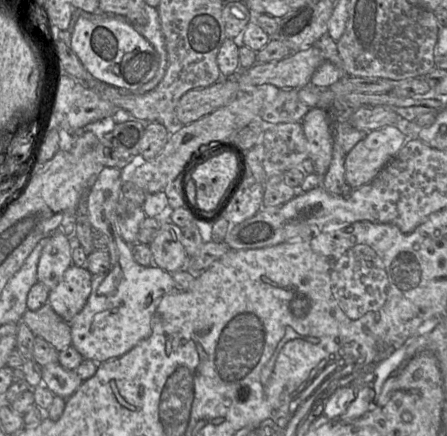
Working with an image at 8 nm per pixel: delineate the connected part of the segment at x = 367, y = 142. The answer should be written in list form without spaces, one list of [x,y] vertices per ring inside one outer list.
[[[396,125],[368,132],[345,156],[346,183],[356,189],[371,182],[406,141]]]

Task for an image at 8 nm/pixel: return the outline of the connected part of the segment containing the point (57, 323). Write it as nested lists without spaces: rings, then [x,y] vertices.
[[[48,302],[34,311],[27,309],[21,321],[35,336],[43,338],[59,352],[72,344],[70,324],[56,313]]]

